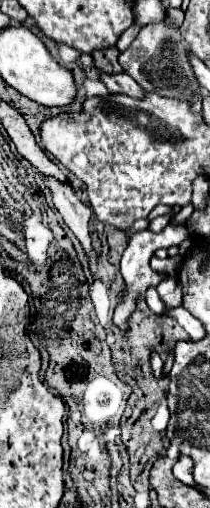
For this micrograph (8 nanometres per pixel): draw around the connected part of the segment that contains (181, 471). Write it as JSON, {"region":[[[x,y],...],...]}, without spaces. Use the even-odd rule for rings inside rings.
{"region":[[[180,455],[172,471],[174,471],[174,475],[176,475],[178,479],[182,479],[186,485],[194,485],[194,479],[192,479],[192,461],[190,461],[190,457]]]}

